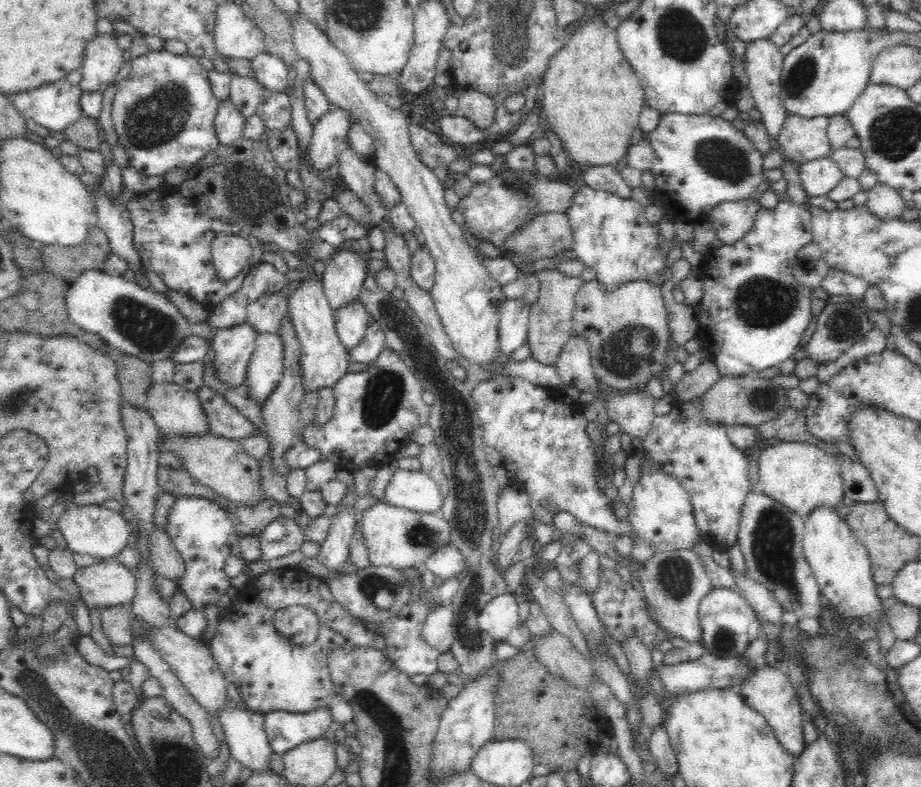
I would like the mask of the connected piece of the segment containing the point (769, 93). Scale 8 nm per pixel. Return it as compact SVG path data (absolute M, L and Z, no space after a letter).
M757 38L745 43L745 52L741 61L743 61L745 73L748 76L747 88L750 89L752 97L756 101L757 110L761 112L761 120L770 140L778 143L780 130L782 130L787 117L787 112L781 102L779 87L783 55L779 46L776 46L769 38Z

